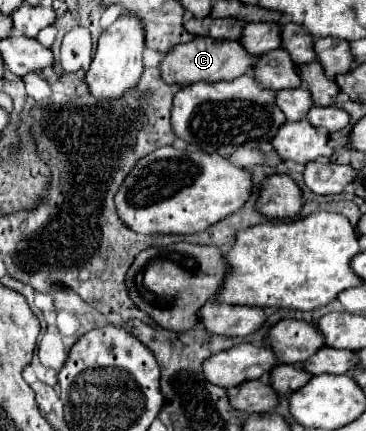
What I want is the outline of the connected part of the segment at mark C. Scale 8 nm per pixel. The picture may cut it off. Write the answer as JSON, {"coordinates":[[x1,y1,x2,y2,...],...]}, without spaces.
{"coordinates":[[195,37,189,43,171,47,163,57,163,61,159,63,159,71,163,81,169,85,193,85,199,81,217,83,217,81,237,79,249,73,253,65,255,65,255,57,249,55,237,41,215,41,209,37]]}

